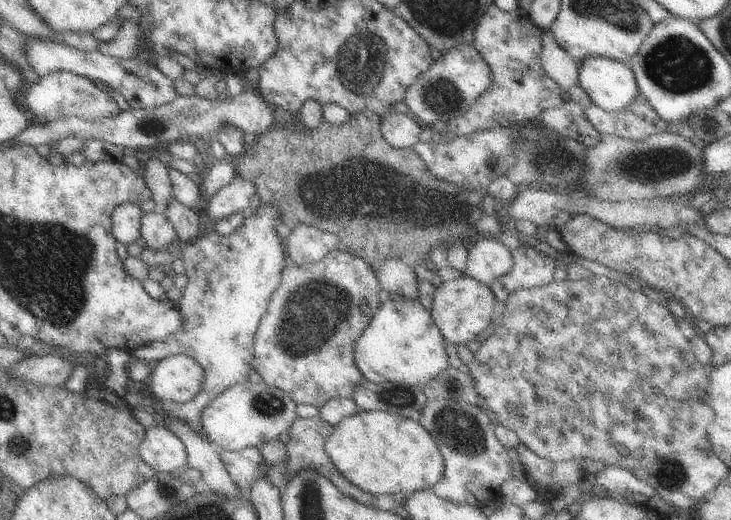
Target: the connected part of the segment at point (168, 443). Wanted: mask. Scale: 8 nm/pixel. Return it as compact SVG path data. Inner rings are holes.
M161 421L146 429L139 446L139 455L156 472L178 473L187 467L187 450L182 440L174 436Z

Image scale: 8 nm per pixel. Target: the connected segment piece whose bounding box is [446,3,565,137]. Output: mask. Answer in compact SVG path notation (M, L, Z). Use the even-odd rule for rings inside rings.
M491 3L476 26L473 46L489 65L493 80L489 90L486 90L464 115L446 122L449 132L460 137L477 131L510 127L534 120L546 110L564 102L565 93L541 68L539 55L543 48L543 31L530 22L523 5L517 10L502 12Z

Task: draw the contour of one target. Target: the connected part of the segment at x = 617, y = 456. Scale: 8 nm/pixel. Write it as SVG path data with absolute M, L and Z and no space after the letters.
M592 275L582 281L554 280L547 286L517 290L504 304L503 316L494 334L480 346L475 353L474 361L467 366L467 370L476 393L485 401L484 408L494 412L499 423L514 430L520 438L520 443L541 458L556 463L592 458L596 462L618 464L634 472L636 468L650 466L658 456L669 454L668 448L676 453L694 450L698 442L706 436L706 430L712 418L712 410L710 410L708 394L706 394L706 368L703 368L701 363L698 364L699 361L694 355L690 341L685 338L677 324L677 319L683 319L686 311L685 307L675 299L665 298L663 293L647 285L643 292L635 292L630 290L626 283L611 280L604 275Z

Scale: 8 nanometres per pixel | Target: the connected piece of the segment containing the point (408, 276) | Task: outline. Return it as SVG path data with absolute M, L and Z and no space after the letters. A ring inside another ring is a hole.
M387 259L376 274L381 290L388 291L392 297L419 299L416 274L413 268L403 261Z

